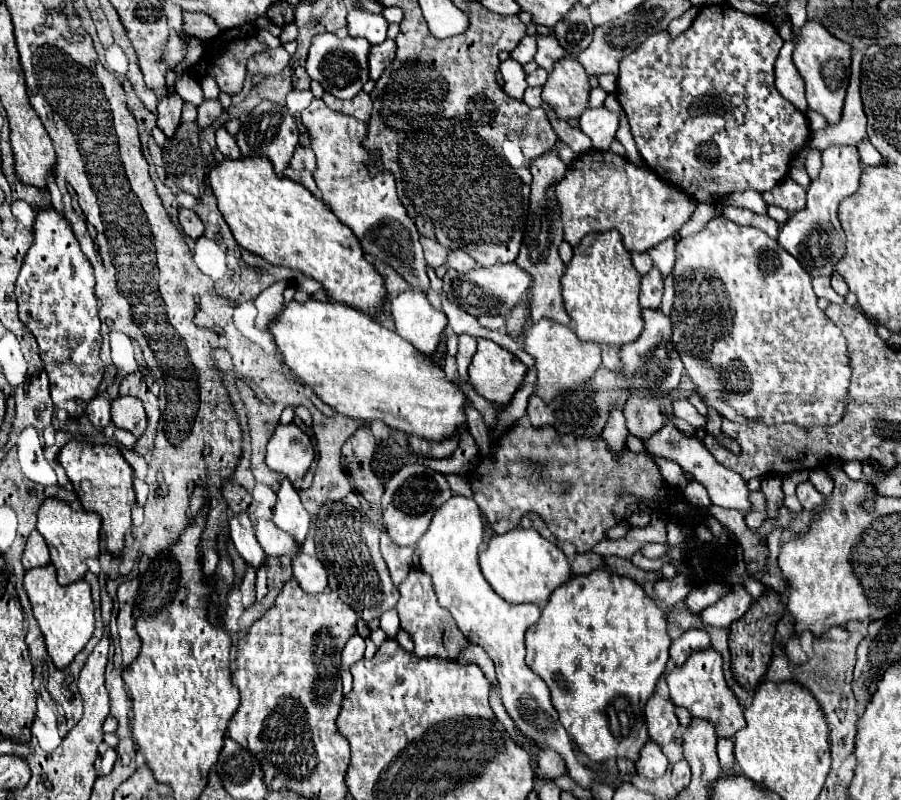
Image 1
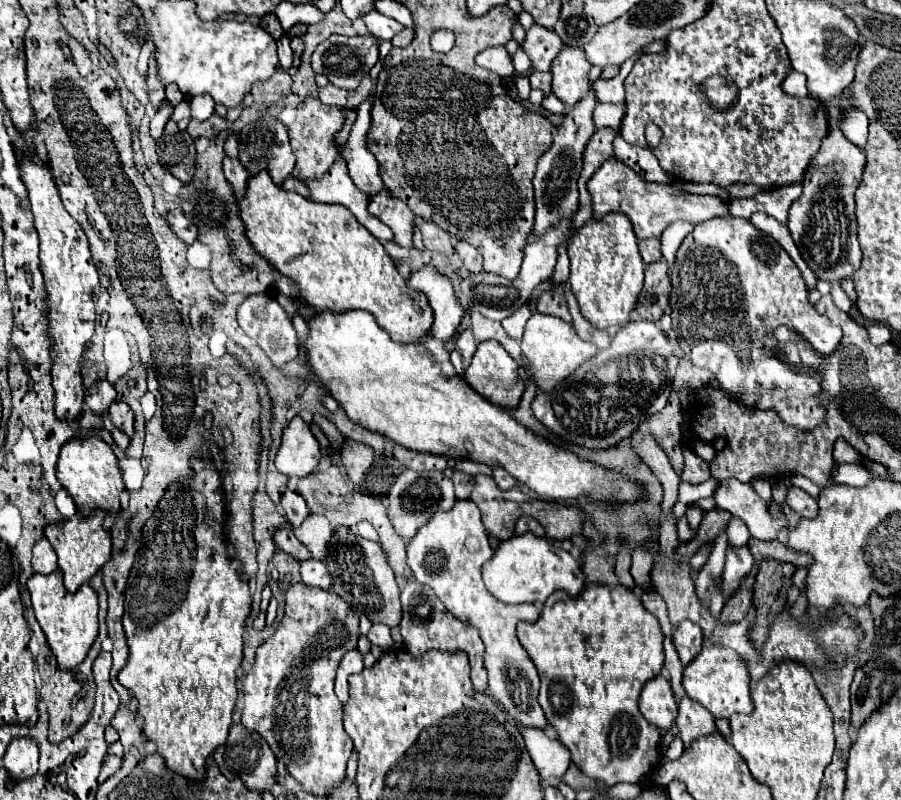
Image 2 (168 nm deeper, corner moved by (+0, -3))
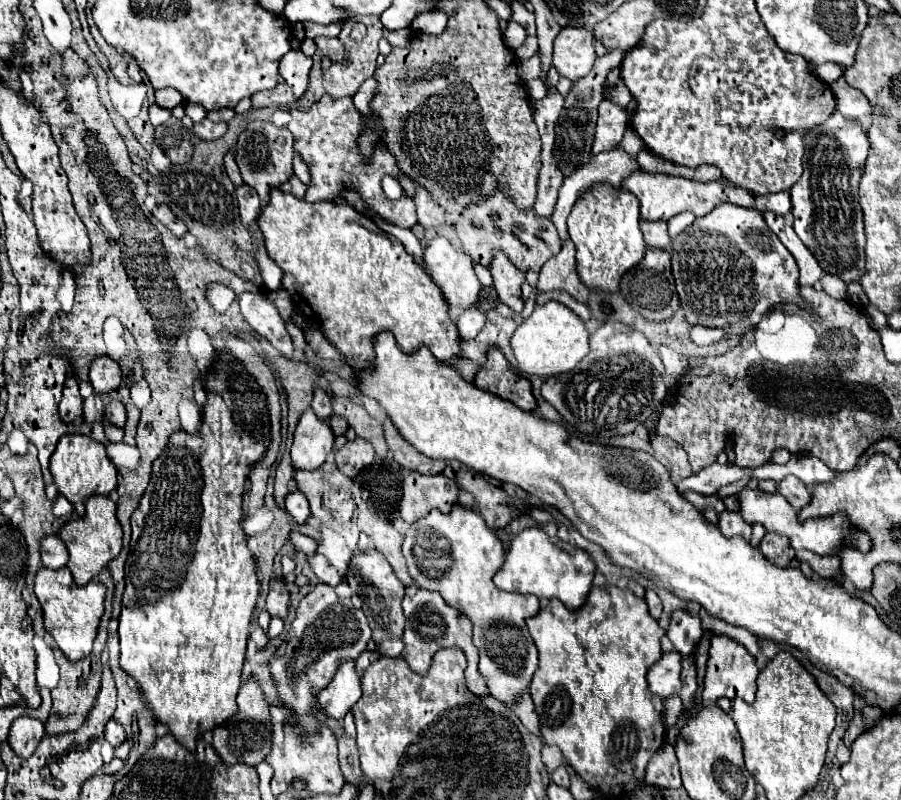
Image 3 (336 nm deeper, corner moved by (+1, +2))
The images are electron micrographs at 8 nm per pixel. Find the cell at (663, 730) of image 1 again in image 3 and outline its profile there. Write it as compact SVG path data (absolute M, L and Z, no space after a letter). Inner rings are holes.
M676 651L664 653L662 659L648 671L648 687L652 695L668 699L680 691L680 655Z

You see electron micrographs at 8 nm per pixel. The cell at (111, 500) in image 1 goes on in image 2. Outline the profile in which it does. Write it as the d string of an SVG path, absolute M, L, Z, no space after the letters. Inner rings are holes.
M91 436L91 438L69 440L61 448L61 454L59 454L59 460L57 460L57 480L71 494L77 510L83 516L93 514L97 508L103 510L103 512L121 508L119 496L125 490L125 484L123 484L121 470L117 466L117 458L115 458L113 450L101 438Z

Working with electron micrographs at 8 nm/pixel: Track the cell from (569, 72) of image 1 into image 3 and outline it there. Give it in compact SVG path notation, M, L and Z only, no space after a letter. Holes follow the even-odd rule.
M568 27L554 39L554 67L558 73L570 81L578 81L590 73L596 61L594 37L588 29Z

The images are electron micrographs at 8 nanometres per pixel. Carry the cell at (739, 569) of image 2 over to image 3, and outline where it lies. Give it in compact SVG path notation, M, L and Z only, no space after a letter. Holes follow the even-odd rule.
M724 511L720 515L720 531L724 537L742 537L744 541L750 541L752 535L752 527L740 517L738 511Z

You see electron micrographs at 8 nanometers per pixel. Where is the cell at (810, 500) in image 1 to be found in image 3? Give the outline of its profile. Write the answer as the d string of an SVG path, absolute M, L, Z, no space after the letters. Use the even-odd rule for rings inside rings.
M788 475L786 479L782 479L778 483L778 491L780 491L780 495L786 497L786 501L792 503L792 507L796 511L804 509L808 505L808 501L810 501L810 489L794 475Z

